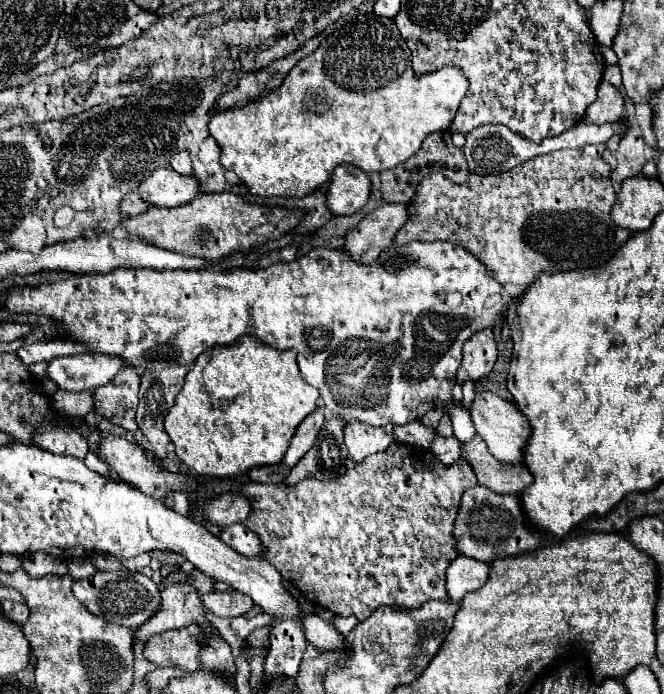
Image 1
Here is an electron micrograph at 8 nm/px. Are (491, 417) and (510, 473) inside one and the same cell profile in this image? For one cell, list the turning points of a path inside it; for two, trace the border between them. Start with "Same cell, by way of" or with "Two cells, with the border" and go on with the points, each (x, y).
Two cells, with the border (476, 435), (483, 438), (491, 454), (494, 454), (495, 458), (498, 458), (501, 462), (505, 462), (505, 464), (521, 464)

